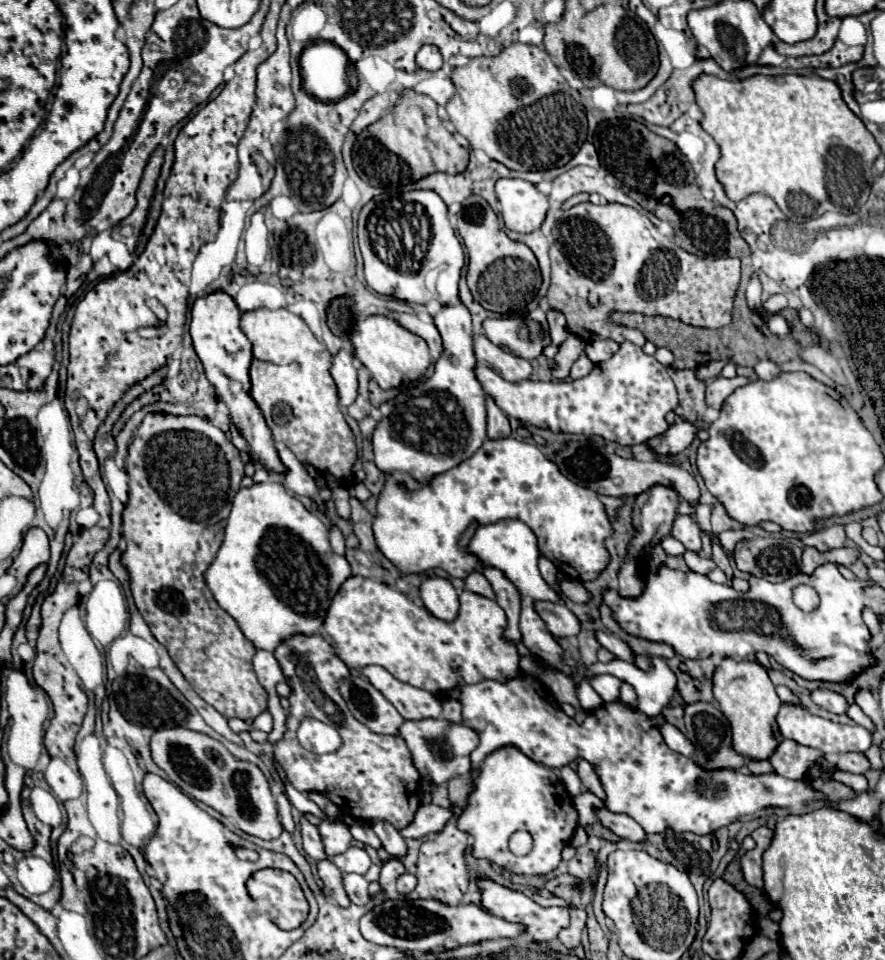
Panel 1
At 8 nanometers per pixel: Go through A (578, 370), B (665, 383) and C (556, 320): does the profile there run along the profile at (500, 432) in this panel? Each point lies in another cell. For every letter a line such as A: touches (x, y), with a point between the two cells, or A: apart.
A: apart
B: touches (497, 405)
C: apart

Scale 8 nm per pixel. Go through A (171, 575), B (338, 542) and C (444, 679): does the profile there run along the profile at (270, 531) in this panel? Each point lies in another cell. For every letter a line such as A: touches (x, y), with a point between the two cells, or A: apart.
A: touches (209, 587)
B: touches (331, 546)
C: touches (331, 603)

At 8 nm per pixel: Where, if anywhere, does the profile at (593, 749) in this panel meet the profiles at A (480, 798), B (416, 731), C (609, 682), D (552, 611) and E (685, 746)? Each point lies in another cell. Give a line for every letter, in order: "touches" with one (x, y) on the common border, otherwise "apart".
A: touches (520, 751)
B: touches (478, 741)
C: touches (611, 701)
D: apart
E: touches (669, 746)

